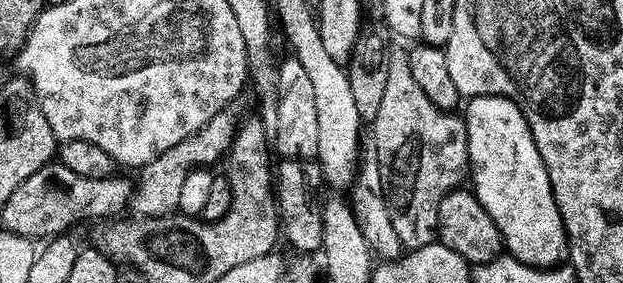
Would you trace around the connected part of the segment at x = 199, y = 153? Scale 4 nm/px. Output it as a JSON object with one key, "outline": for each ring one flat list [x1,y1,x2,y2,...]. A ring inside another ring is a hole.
{"outline":[[233,111,217,113,199,131,195,131,183,143,167,147,163,155,151,159,151,163,140,166,141,178,136,178,131,209,137,217,168,217,178,212,179,191,183,191,183,182,192,169,209,169,220,162,229,152,231,143,237,134,239,117]]}

